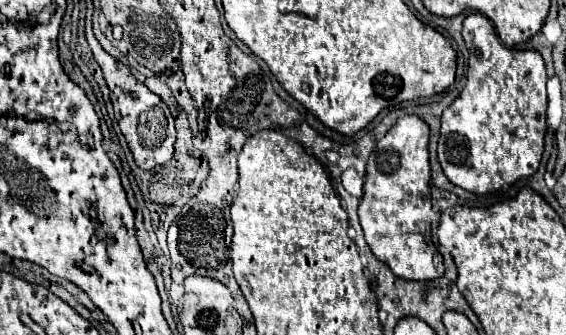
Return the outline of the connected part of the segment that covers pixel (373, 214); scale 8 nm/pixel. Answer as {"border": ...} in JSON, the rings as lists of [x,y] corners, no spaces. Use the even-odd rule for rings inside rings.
{"border":[[[403,116],[369,156],[359,222],[371,252],[405,280],[433,280],[443,274],[443,258],[431,242],[429,182],[429,126],[419,116]]]}

